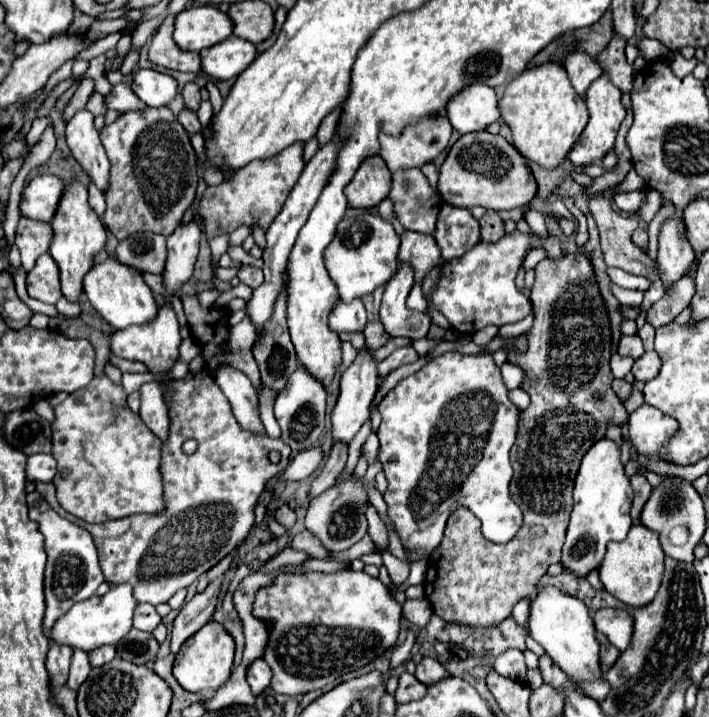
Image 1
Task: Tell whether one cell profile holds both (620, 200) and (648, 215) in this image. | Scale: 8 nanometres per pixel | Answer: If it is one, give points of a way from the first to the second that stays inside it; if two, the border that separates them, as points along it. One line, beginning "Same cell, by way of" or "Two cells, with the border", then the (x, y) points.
Two cells, with the border (635, 215), (636, 212), (640, 209), (640, 206), (643, 204), (644, 200), (646, 199), (646, 189)

